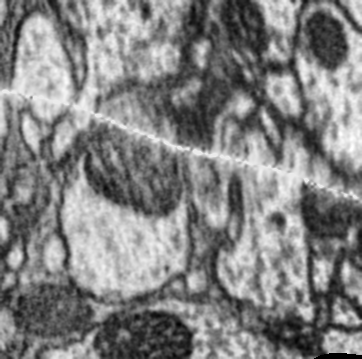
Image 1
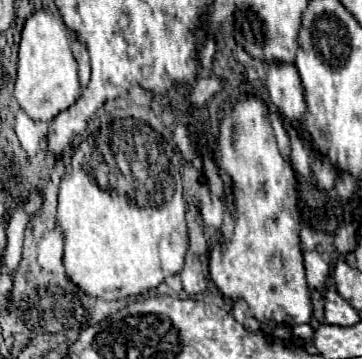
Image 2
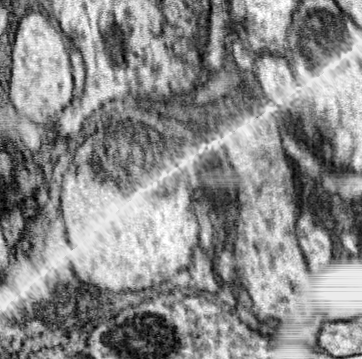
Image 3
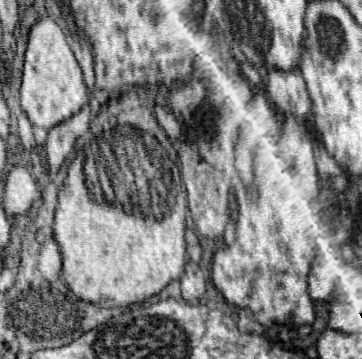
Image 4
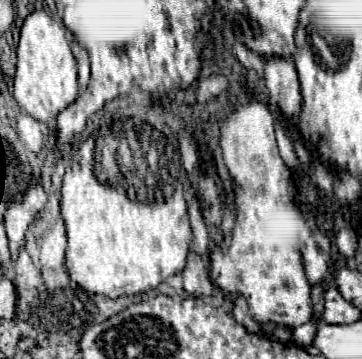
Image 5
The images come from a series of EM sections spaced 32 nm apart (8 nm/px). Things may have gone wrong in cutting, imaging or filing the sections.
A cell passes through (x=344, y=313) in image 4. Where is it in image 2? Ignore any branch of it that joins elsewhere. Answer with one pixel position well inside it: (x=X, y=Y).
(x=338, y=313)

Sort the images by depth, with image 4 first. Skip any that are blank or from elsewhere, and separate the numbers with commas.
4, 1, 2, 5, 3

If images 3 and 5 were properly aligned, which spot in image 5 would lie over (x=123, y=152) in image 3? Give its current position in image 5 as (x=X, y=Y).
(x=126, y=149)

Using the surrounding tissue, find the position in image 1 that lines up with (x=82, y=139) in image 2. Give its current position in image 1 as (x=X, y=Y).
(x=88, y=140)

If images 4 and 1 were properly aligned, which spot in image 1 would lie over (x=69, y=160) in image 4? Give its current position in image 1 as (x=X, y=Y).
(x=72, y=156)

